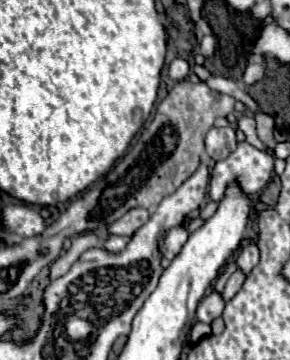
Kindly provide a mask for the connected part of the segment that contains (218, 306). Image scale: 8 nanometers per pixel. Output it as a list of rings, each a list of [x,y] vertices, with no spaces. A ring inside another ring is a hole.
[[[212,292],[212,294],[204,296],[202,302],[198,304],[198,308],[196,308],[196,320],[210,324],[214,318],[218,318],[222,314],[222,310],[224,310],[222,296],[216,294],[216,292]]]

